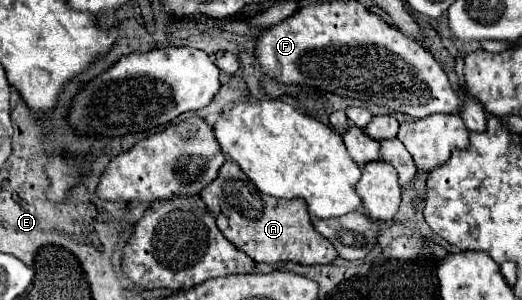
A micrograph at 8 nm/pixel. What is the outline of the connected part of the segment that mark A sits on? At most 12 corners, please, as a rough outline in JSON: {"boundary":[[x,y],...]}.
{"boundary":[[235,161],[203,187],[219,231],[255,263],[327,265],[303,199],[259,193]]}

